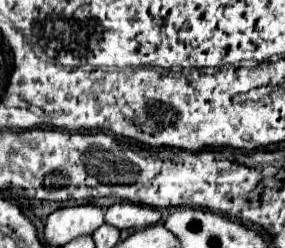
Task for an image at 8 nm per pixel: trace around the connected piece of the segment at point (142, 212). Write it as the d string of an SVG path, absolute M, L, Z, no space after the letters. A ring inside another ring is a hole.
M116 203L106 209L106 223L116 229L140 229L156 225L162 219L162 213L152 207L134 205L134 203Z

